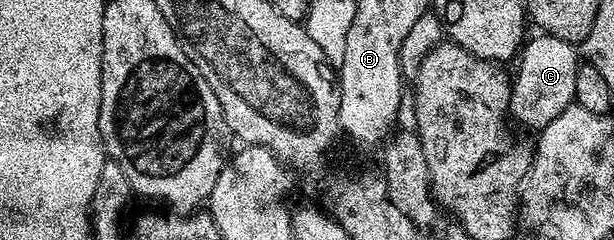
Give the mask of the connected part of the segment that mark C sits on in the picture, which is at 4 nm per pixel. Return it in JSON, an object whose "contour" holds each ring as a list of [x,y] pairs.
{"contour":[[[545,33],[532,36],[524,43],[518,57],[518,71],[514,73],[512,92],[509,94],[509,114],[511,118],[539,131],[553,122],[568,107],[575,102],[577,71],[582,58],[579,57],[573,42],[558,39]]]}

